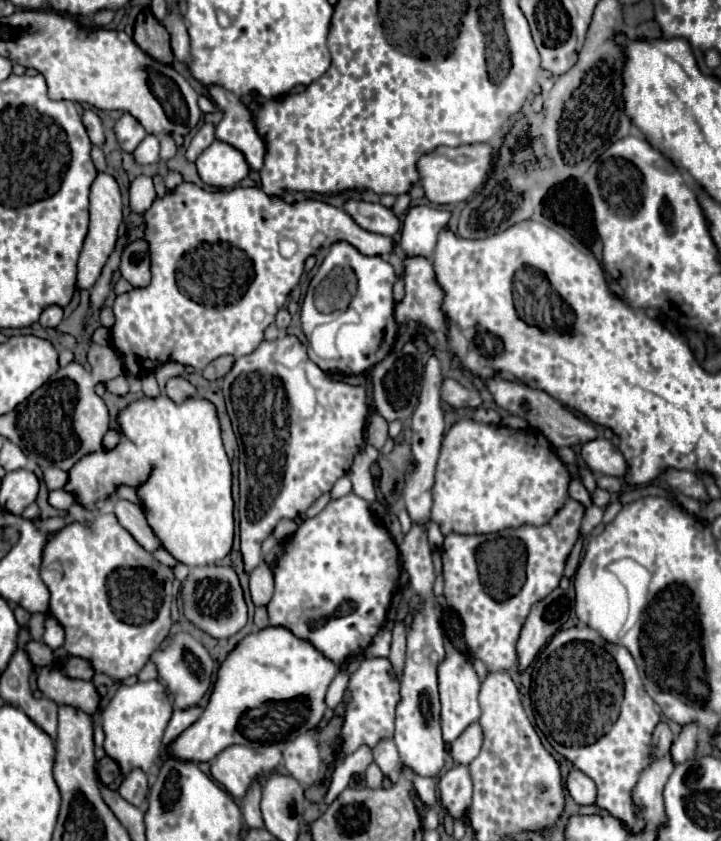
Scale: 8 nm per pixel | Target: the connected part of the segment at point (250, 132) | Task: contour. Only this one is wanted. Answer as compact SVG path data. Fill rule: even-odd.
M212 84L208 86L210 100L224 112L222 122L216 126L216 140L226 142L240 150L250 166L250 170L262 170L264 160L264 142L256 134L250 110L240 102L238 96L228 92L226 88Z

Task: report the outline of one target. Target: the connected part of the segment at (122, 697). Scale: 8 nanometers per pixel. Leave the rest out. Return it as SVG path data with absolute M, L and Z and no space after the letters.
M136 682L132 686L120 686L112 700L102 706L102 728L104 728L104 750L110 758L114 758L122 770L122 774L130 774L130 770L140 768L148 772L152 764L160 756L160 744L164 730L172 718L172 704L166 688L156 682Z

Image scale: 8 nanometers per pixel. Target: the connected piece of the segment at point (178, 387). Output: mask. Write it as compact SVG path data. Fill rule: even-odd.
M170 378L166 396L172 402L184 402L186 398L196 398L196 388L186 378Z

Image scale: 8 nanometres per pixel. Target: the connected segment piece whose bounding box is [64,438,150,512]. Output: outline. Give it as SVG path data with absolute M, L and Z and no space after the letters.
M122 438L116 444L116 448L110 448L110 450L100 448L94 454L86 454L86 458L80 458L68 470L68 482L64 490L70 492L82 508L90 512L98 512L100 508L104 508L104 502L112 500L116 488L120 486L138 488L142 486L142 482L146 482L146 478L150 478L150 462L144 460L144 456L138 452L138 448L128 438Z

